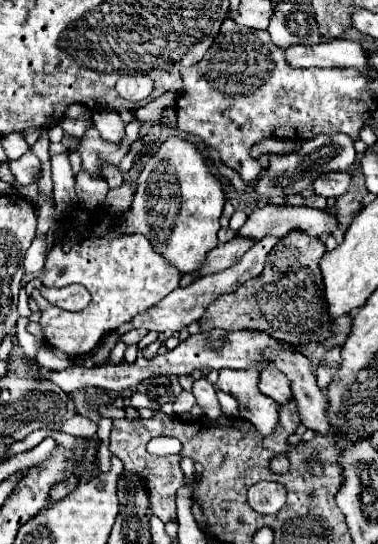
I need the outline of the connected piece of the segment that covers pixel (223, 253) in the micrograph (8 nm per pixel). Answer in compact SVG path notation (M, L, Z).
M233 238L225 244L219 244L217 248L213 248L213 252L209 252L209 264L205 264L205 272L203 274L215 274L215 272L221 272L229 266L233 266L241 256L243 252L247 252L255 242L253 240L247 240L247 238Z

